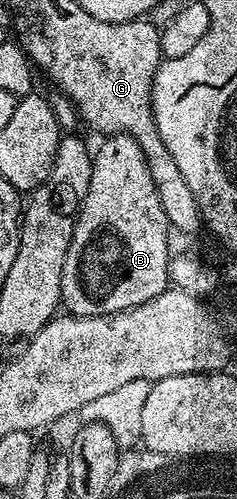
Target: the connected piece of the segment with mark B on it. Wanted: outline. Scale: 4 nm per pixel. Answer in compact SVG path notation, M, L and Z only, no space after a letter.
M111 135L100 142L93 151L91 185L87 185L87 197L83 197L81 208L77 211L71 245L67 249L67 261L63 261L61 301L68 314L79 317L114 315L143 305L171 287L171 228L167 213L163 213L163 205L159 205L159 193L155 193L155 183L151 181L145 154L131 135Z

